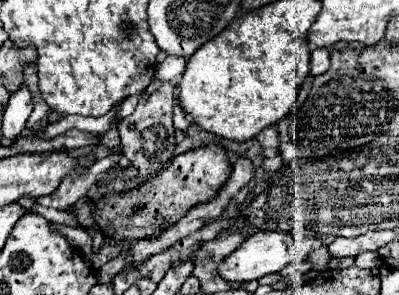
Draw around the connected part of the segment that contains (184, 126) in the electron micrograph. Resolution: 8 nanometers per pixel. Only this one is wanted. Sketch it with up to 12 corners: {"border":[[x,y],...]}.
{"border":[[174,106],[174,128],[188,134],[190,122],[182,108]]}

